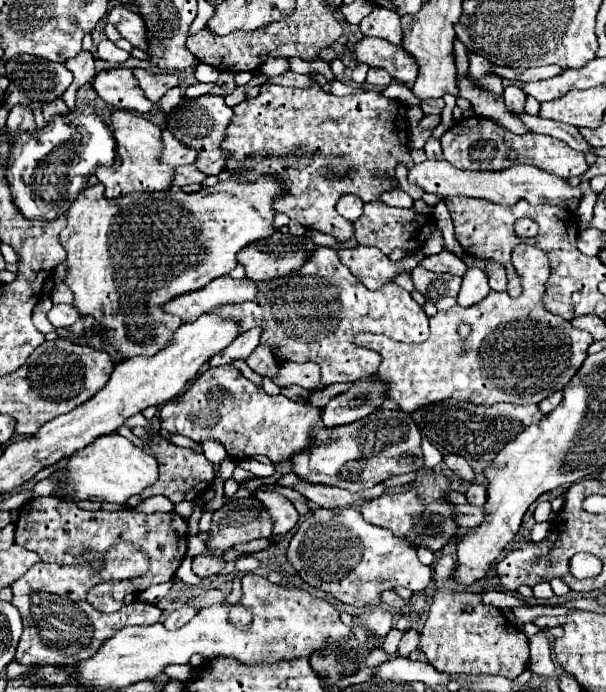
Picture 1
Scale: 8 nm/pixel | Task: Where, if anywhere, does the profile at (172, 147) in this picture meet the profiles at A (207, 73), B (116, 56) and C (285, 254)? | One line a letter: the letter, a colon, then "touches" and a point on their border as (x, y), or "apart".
A: apart
B: apart
C: apart

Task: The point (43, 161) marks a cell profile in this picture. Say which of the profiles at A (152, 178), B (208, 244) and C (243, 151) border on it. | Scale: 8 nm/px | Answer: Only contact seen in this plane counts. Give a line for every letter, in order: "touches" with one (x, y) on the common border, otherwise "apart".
A: touches (115, 140)
B: touches (76, 198)
C: apart

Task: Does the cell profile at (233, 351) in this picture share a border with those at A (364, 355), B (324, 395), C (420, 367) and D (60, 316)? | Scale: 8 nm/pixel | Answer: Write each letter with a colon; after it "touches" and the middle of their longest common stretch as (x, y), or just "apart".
A: touches (254, 327)
B: apart
C: apart
D: apart

